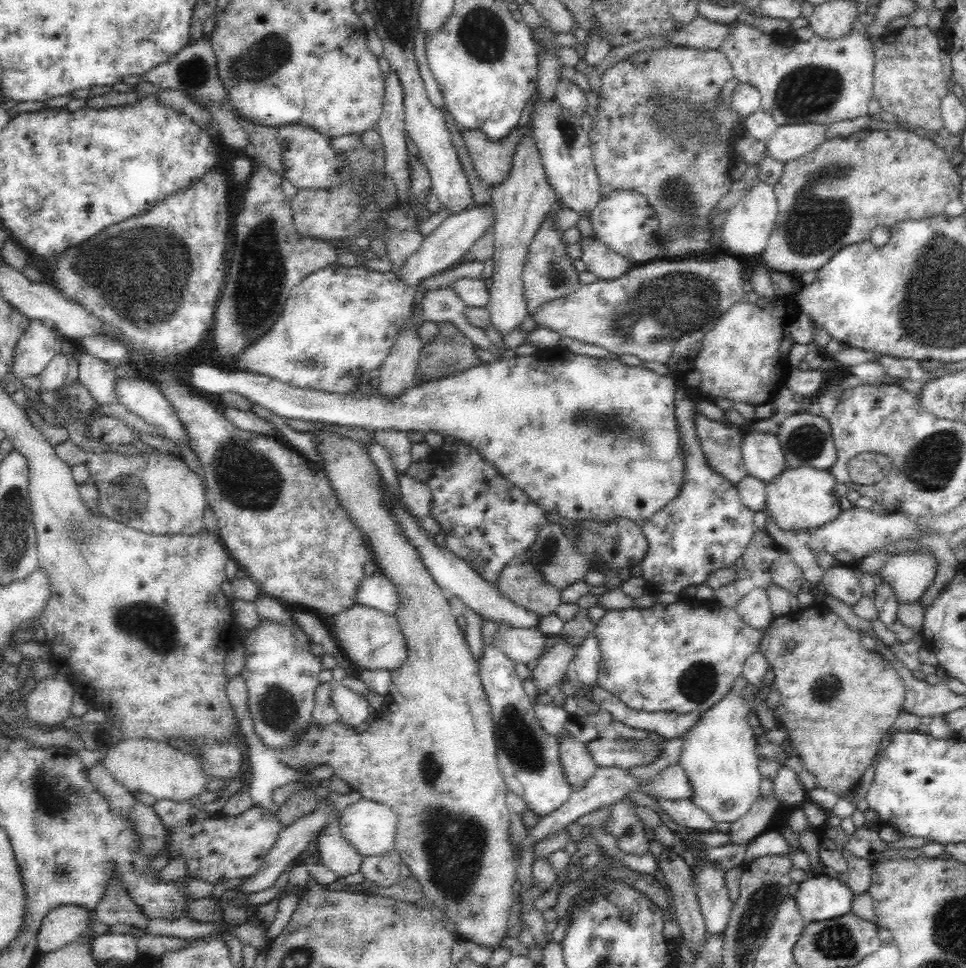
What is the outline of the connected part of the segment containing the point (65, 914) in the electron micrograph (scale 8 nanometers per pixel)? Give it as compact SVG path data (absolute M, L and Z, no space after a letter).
M65 904L53 908L43 918L37 932L37 947L41 952L64 948L89 925L88 908L78 904Z

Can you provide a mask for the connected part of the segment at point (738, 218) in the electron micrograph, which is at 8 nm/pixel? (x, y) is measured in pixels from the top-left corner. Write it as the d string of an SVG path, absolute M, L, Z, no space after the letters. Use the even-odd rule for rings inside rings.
M758 181L749 188L744 196L727 212L722 224L721 253L730 253L744 256L762 254L767 245L769 236L774 230L774 222L778 212L778 203L773 185Z

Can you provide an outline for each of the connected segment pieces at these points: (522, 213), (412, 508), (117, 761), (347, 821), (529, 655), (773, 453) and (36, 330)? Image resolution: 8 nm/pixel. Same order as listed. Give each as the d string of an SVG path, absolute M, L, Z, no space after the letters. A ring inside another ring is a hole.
M527 128L524 140L516 146L512 168L508 178L495 186L491 193L491 205L495 221L494 228L494 253L492 284L490 284L490 302L486 304L489 310L492 327L498 332L499 337L506 337L522 324L527 316L527 304L523 295L522 273L524 261L545 214L553 207L557 195L549 185L545 170L532 140L532 135Z
M398 475L398 479L402 501L406 503L408 511L418 518L429 519L430 510L432 510L432 493L428 483L415 480L409 475Z
M132 737L123 738L114 746L109 746L100 758L99 763L120 784L123 784L131 792L146 792L158 800L197 800L197 797L205 790L207 778L200 765L190 753L174 748L166 741L160 742L154 739Z
M359 799L337 814L342 837L360 857L378 856L394 849L398 820L388 805L373 800Z
M502 626L491 643L515 663L527 664L541 656L546 637L540 629Z
M745 432L741 453L748 475L765 483L776 479L788 468L780 441L774 433Z
M29 319L28 328L18 338L11 372L18 379L38 375L62 348L59 332L52 324Z

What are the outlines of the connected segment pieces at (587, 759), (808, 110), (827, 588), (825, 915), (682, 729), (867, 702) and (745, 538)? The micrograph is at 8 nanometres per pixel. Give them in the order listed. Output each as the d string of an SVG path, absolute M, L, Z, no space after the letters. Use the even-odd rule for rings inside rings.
M562 729L556 737L559 741L559 759L564 767L564 775L570 781L572 790L581 789L598 766L590 751L586 749L586 744L572 737L568 730Z
M729 23L731 29L717 48L732 65L733 78L738 82L755 86L761 96L760 108L768 112L778 124L834 124L840 120L852 120L868 114L868 102L873 98L874 53L871 41L864 33L855 29L835 39L824 39L814 35L810 40L797 41L790 47L776 44L773 35L767 34L752 25Z
M838 563L826 569L820 582L824 594L830 594L848 605L854 605L862 598L859 576L851 568Z
M822 874L809 876L799 885L795 901L806 923L830 920L851 912L854 894L839 879Z
M599 686L592 690L592 696L586 696L586 698L596 702L596 704L608 711L616 721L623 722L632 728L653 730L669 741L675 741L676 738L682 740L683 734L688 732L700 720L700 716L704 714L704 711L701 710L686 714L674 711L637 711L626 706L620 698Z
M811 606L804 609L799 609L796 612L787 615L776 616L774 620L763 630L761 638L761 645L759 651L766 657L774 672L774 690L780 693L780 702L776 708L773 709L775 720L778 726L781 725L789 734L789 742L796 746L798 757L804 762L803 768L814 774L816 778L816 787L826 788L834 791L838 796L842 796L844 792L851 790L860 780L864 771L870 766L872 760L878 754L880 742L884 738L884 734L892 728L892 724L898 715L903 711L903 704L905 701L905 686L903 680L900 678L898 671L876 650L868 651L864 649L860 641L860 634L856 630L850 629L841 618L832 612L820 612L814 610ZM789 640L796 643L795 648L791 651L785 648Z
M675 373L672 376L677 378L675 414L680 433L681 456L684 461L684 482L672 500L640 524L642 533L648 539L648 552L644 554L644 559L639 564L643 570L642 578L647 582L649 592L679 594L686 586L704 584L711 572L733 566L734 562L743 556L756 527L753 522L755 512L744 506L738 496L737 487L709 466L694 424L697 413L695 403L692 402L692 396L684 390L680 374Z

